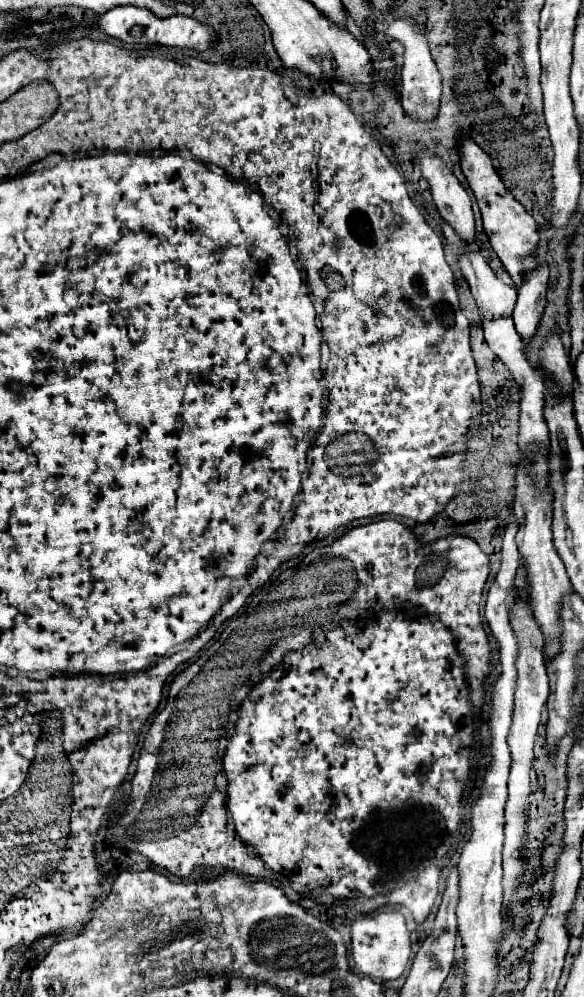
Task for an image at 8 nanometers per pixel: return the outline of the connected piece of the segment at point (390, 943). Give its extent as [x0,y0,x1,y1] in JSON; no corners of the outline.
[352,911,410,981]

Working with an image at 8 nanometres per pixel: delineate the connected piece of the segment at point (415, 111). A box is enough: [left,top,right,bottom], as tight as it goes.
[386,19,442,121]

